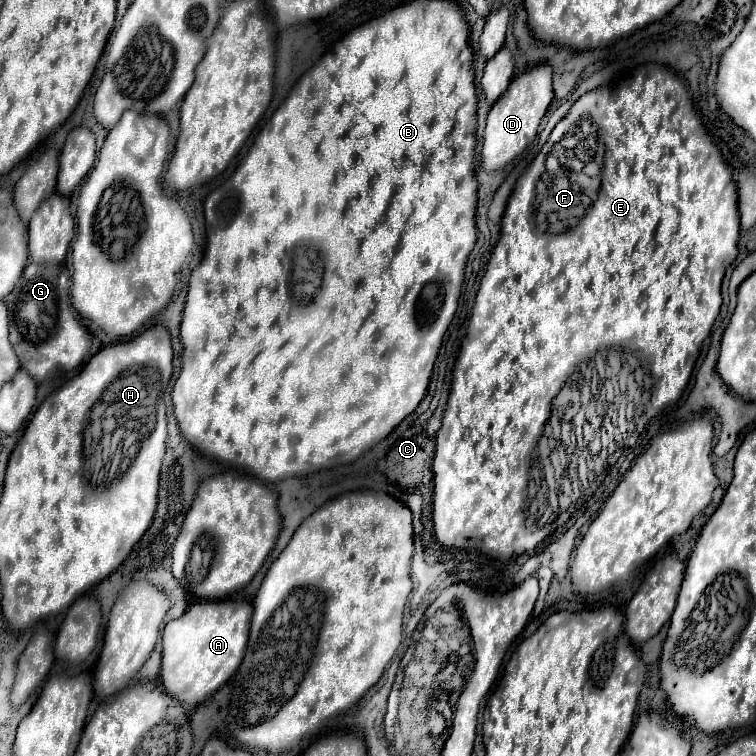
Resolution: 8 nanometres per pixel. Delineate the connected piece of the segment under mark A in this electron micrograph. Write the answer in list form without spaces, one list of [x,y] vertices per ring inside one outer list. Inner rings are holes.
[[[205,601],[193,603],[179,619],[169,621],[163,631],[163,655],[161,655],[161,683],[169,695],[179,699],[187,709],[197,707],[203,703],[211,693],[215,693],[227,679],[237,671],[241,659],[245,655],[247,639],[249,639],[249,625],[251,625],[253,605],[247,601]]]

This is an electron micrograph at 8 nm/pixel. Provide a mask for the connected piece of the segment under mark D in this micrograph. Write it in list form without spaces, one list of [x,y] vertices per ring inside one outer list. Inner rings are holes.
[[[541,63],[511,81],[509,89],[505,91],[505,95],[501,95],[501,99],[497,99],[497,103],[491,107],[487,117],[487,127],[483,135],[483,147],[481,147],[481,167],[485,171],[491,173],[503,169],[507,163],[511,163],[533,143],[539,131],[539,123],[551,99],[553,99],[551,65]]]

